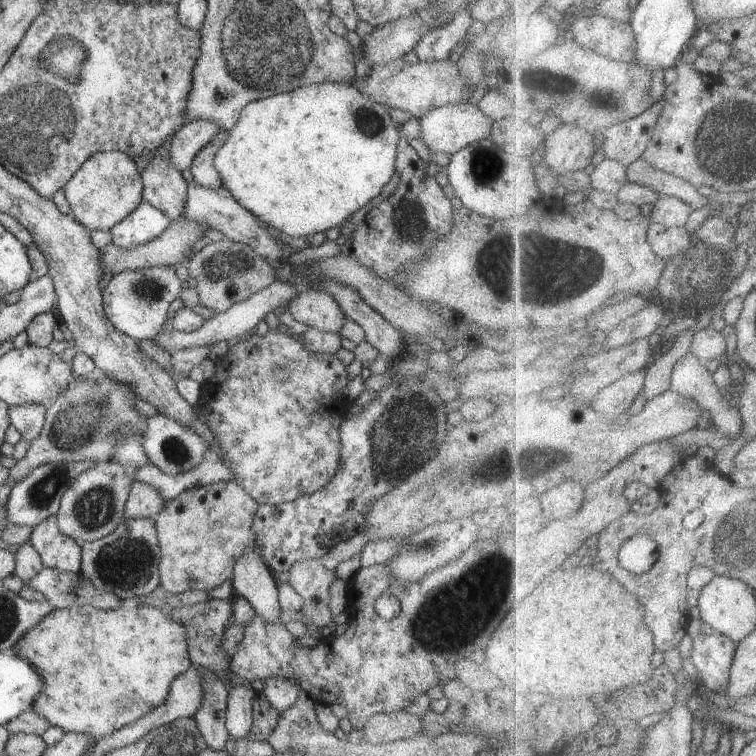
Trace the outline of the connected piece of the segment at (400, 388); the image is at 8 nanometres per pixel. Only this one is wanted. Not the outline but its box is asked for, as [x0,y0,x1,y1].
[253,333,448,574]

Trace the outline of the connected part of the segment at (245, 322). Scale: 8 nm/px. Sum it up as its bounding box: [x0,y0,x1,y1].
[154,280,302,354]

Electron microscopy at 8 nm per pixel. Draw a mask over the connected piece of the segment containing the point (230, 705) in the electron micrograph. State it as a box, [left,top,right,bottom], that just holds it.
[225,683,256,739]

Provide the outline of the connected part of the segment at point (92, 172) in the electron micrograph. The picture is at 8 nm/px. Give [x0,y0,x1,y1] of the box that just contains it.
[64,151,143,230]

